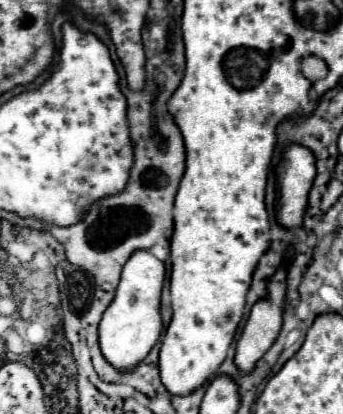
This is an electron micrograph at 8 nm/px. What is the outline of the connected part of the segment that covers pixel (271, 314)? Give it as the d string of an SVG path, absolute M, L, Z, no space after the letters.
M282 264L274 276L268 280L268 294L264 298L260 298L252 310L250 316L246 320L246 326L242 330L242 336L238 340L236 346L236 366L242 372L248 372L254 368L254 364L266 354L266 350L274 344L274 340L278 338L278 332L282 328L282 314L284 314L284 304L286 304L286 264Z

